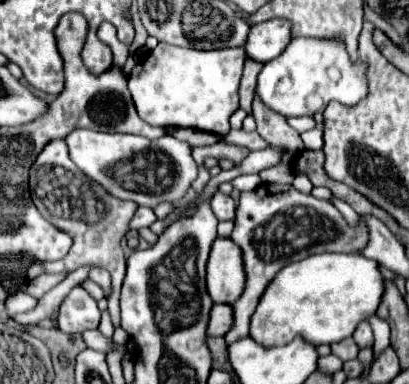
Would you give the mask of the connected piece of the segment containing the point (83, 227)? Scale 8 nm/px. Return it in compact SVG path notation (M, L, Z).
M52 140L40 152L30 168L30 194L40 210L40 214L52 222L56 228L68 232L74 238L70 252L60 262L46 262L46 272L74 272L80 266L98 266L112 276L112 306L108 306L110 320L114 328L120 326L120 286L126 272L126 258L120 248L122 236L128 232L128 222L136 212L134 202L118 200L108 196L108 192L94 180L90 180L80 168L70 160L64 140Z

